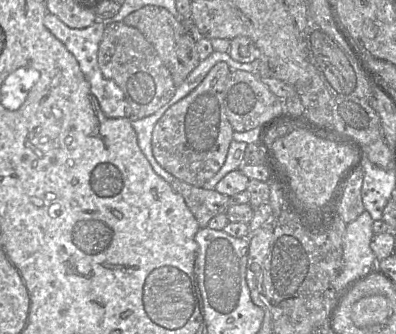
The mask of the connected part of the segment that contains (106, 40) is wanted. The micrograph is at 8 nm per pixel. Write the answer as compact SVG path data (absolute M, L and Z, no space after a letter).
M123 22L105 25L98 49L98 65L103 76L114 81L123 91L134 119L157 112L173 98L177 89L154 47L138 29Z

